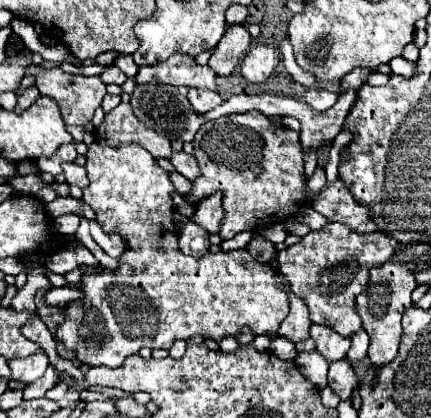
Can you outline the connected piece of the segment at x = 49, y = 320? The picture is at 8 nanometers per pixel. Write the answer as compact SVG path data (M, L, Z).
M47 289L39 291L39 295L35 295L35 305L37 305L37 313L39 313L39 317L43 319L43 323L49 327L49 331L51 331L53 337L55 337L57 327L65 321L65 309L63 309L63 307L47 305L47 303L43 301L45 293L47 293Z

